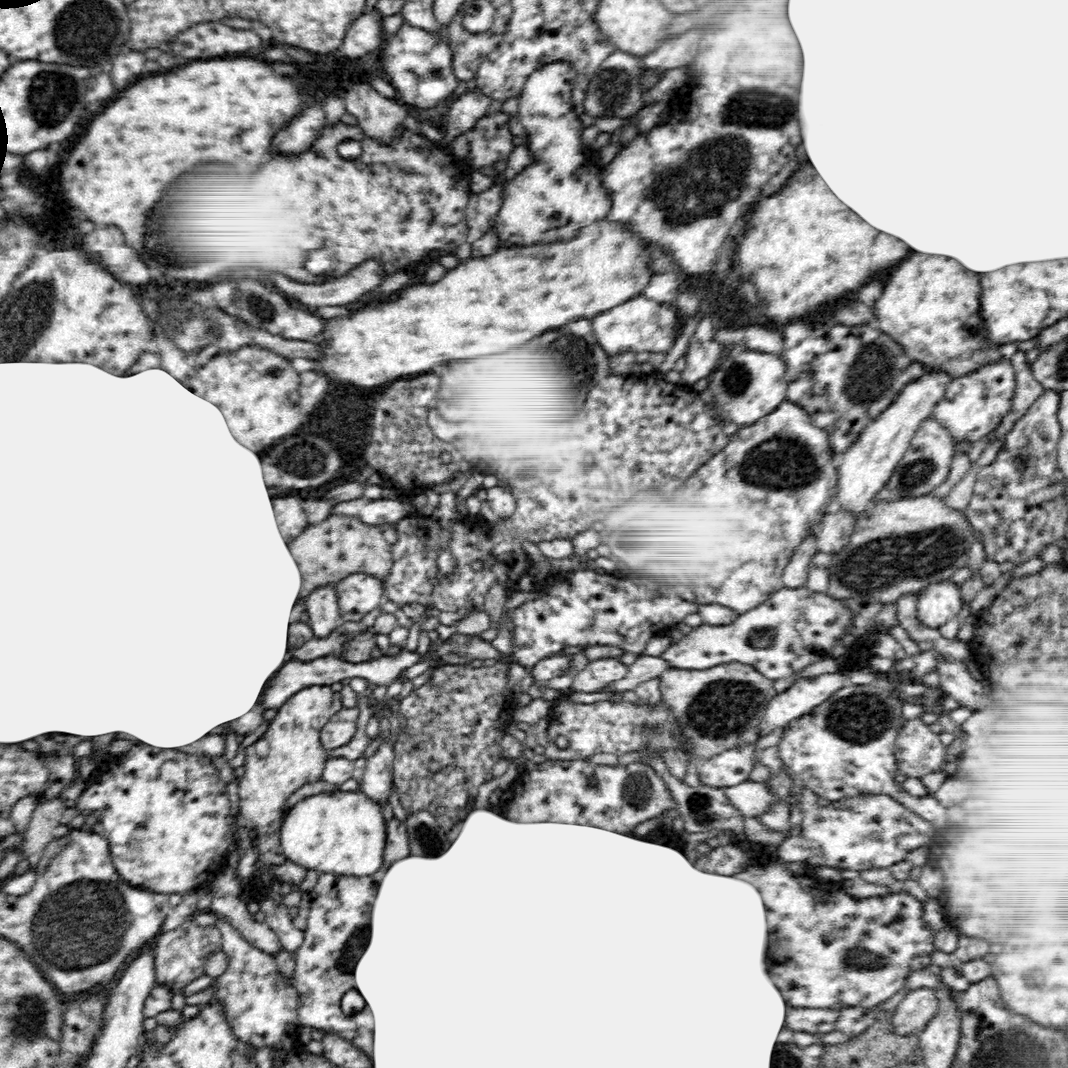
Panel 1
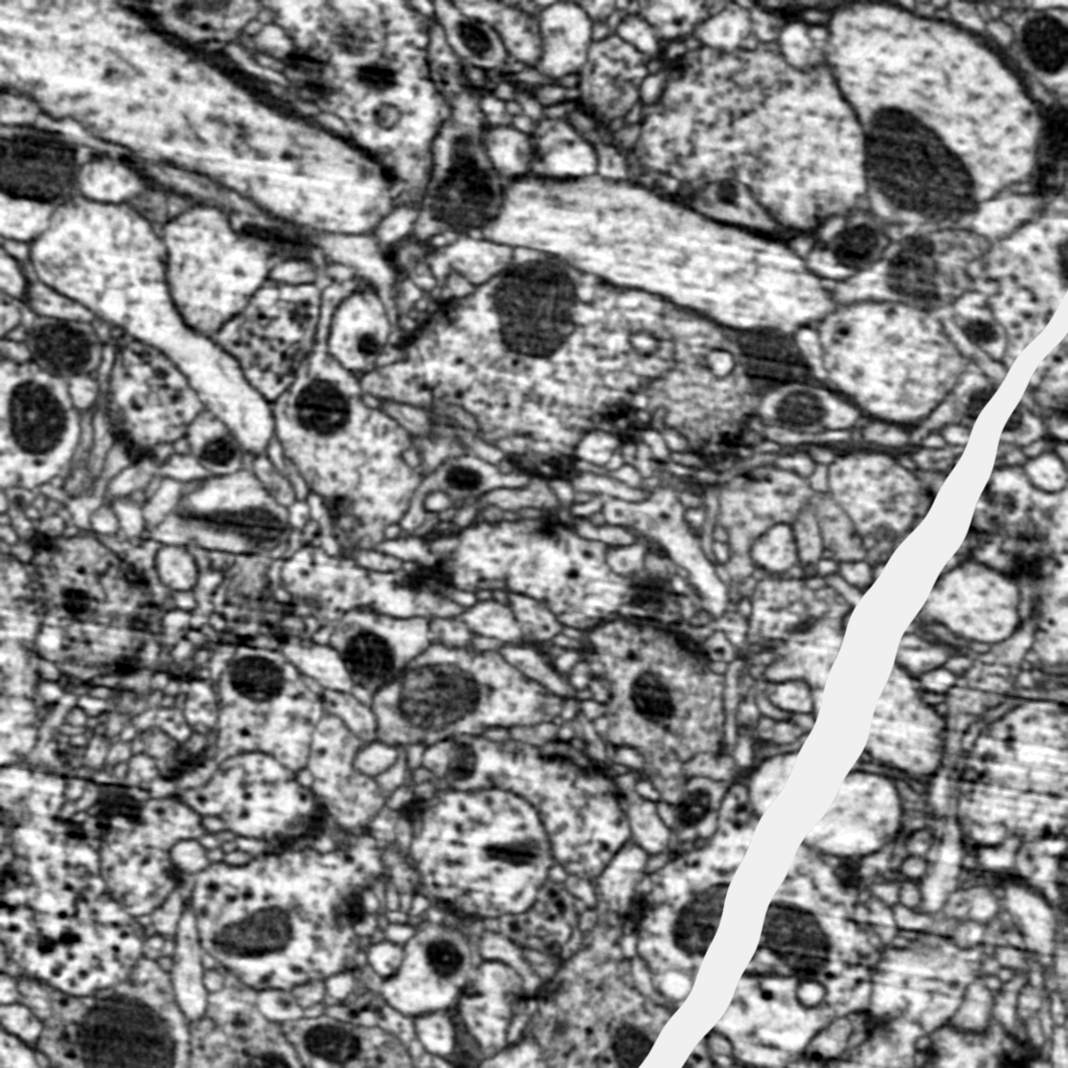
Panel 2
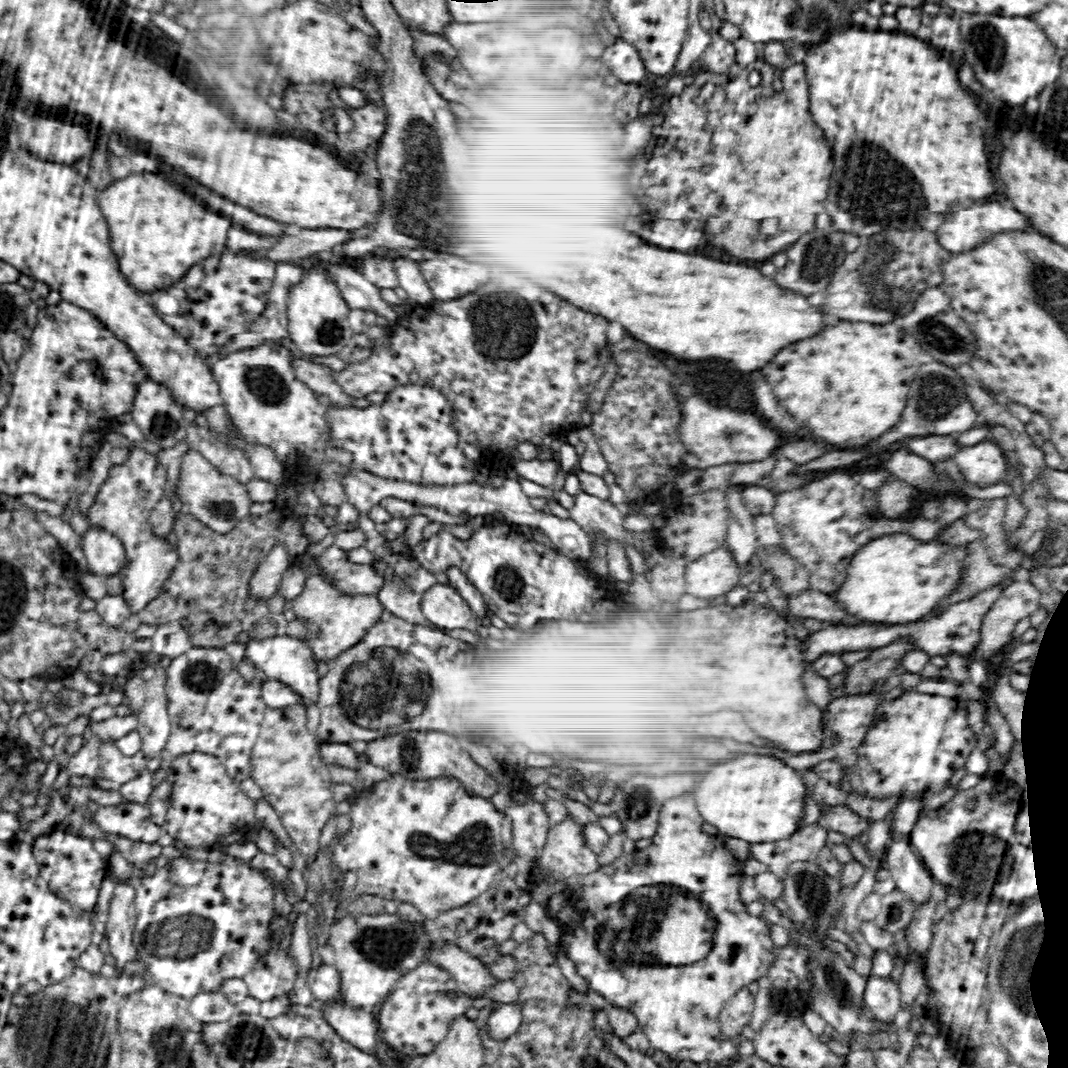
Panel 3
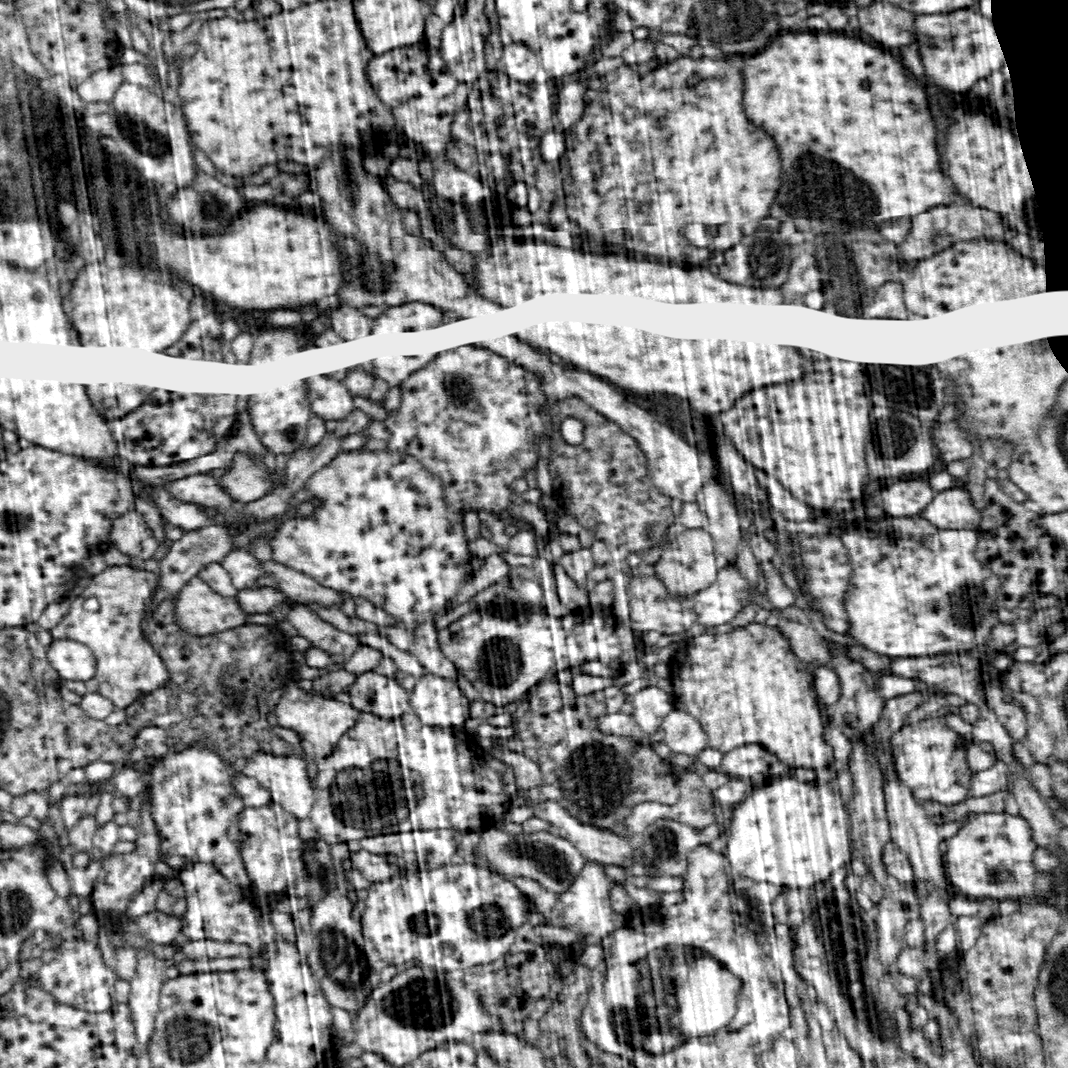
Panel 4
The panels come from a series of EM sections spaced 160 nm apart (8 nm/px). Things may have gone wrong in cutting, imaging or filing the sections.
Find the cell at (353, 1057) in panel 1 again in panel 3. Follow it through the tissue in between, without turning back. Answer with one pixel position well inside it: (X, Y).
(736, 1016)

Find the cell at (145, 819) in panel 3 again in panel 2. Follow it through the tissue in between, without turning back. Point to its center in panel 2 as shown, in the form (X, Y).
(135, 857)

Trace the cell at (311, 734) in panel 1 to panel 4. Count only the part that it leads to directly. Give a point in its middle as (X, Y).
(745, 687)

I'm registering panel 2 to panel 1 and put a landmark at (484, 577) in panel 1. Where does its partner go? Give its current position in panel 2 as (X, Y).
(626, 536)

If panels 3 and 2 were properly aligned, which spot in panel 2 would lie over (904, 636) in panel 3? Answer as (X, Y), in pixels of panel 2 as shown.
(1007, 647)

